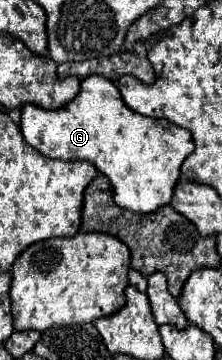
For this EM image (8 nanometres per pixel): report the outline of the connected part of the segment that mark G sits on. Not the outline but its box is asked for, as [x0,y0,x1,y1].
[21,75,195,213]

